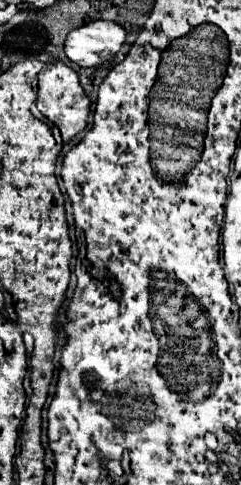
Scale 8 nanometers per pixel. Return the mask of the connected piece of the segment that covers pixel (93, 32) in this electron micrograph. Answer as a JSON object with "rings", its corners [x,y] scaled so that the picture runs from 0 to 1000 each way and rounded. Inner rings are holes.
{"rings":[[[394,41],[295,62],[261,99],[295,128],[344,140],[378,140],[469,120],[510,95],[519,74],[527,70],[494,49]]]}

